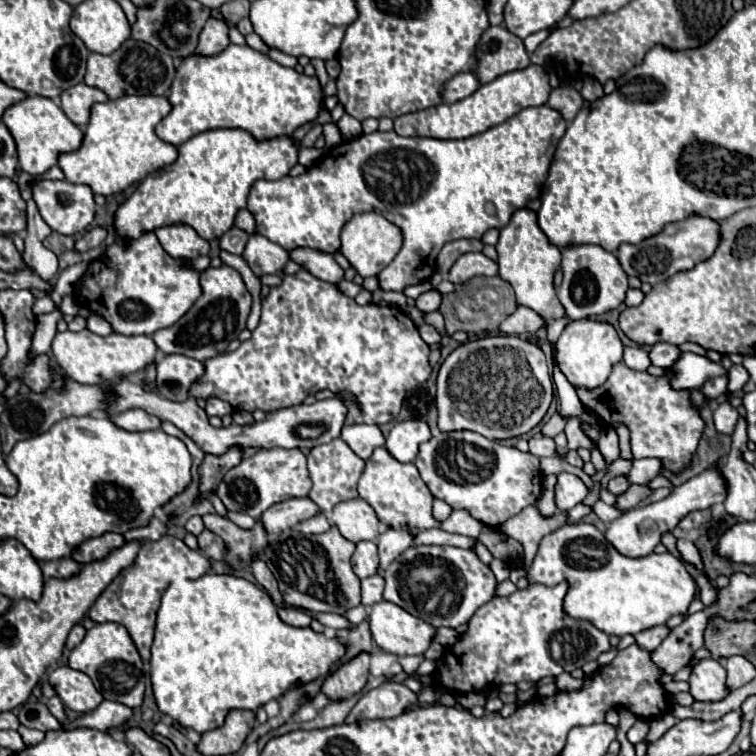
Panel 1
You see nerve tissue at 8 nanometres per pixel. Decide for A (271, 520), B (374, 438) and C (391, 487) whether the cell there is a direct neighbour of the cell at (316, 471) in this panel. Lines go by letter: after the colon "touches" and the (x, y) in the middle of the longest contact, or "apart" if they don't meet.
A: touches (315, 503)
B: touches (351, 449)
C: touches (359, 477)

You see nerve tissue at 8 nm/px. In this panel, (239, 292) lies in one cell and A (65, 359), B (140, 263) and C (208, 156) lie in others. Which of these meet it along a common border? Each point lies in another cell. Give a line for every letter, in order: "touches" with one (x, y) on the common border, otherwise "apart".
A: touches (155, 344)
B: touches (186, 311)
C: apart

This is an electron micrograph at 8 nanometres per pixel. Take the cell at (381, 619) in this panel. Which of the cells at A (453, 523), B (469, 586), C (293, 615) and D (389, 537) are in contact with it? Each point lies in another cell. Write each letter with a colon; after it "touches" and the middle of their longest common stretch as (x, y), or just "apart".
A: apart
B: touches (410, 612)
C: apart
D: apart

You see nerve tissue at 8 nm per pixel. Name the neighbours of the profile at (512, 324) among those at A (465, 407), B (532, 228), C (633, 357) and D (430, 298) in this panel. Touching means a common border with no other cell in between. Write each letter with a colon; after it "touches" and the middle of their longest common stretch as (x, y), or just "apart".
A: touches (510, 335)
B: touches (534, 312)
C: apart
D: apart

